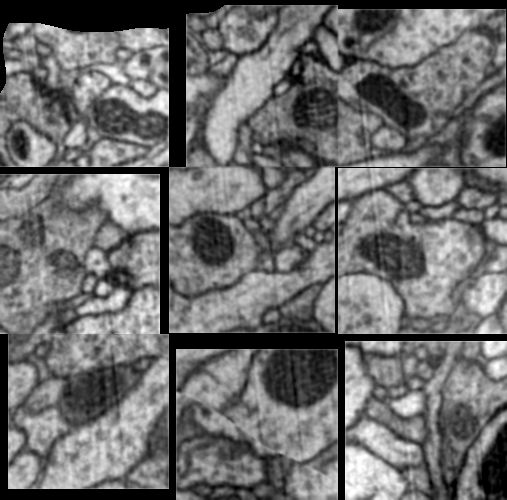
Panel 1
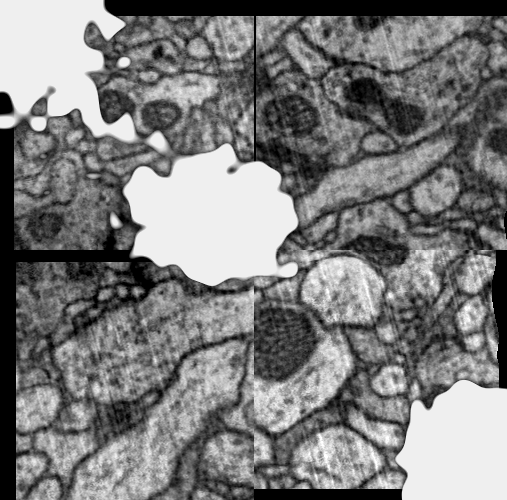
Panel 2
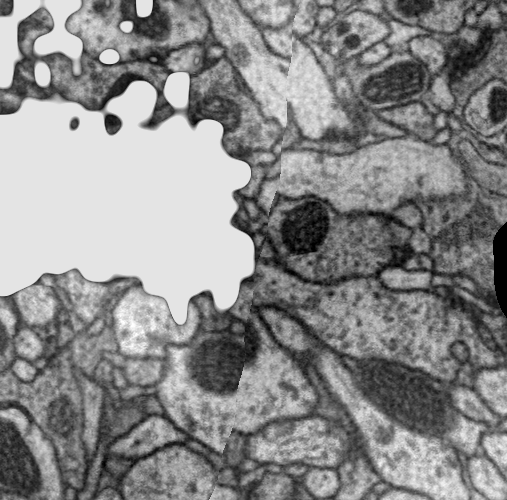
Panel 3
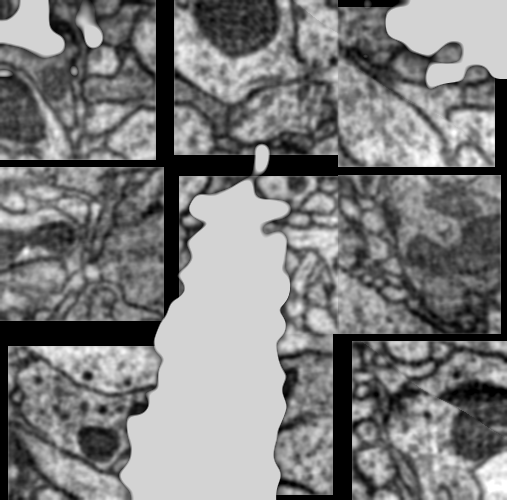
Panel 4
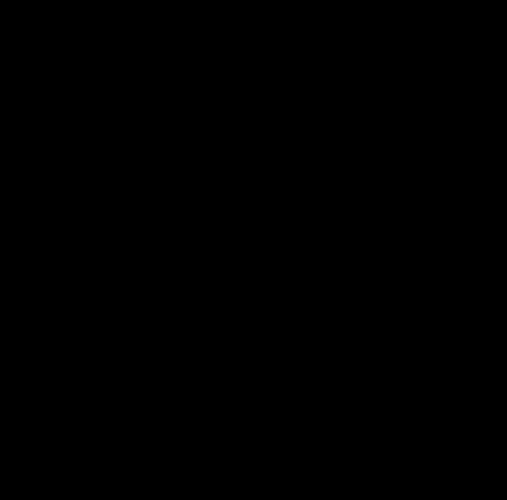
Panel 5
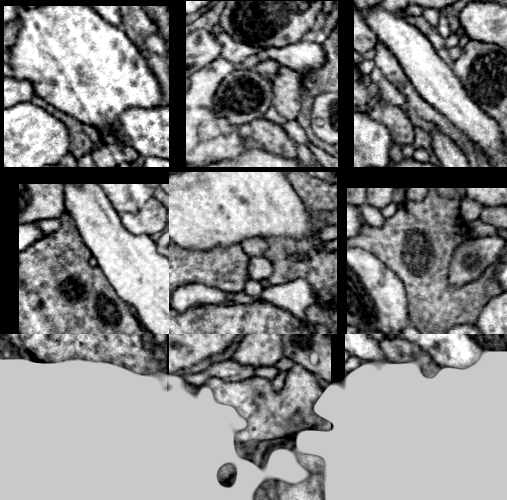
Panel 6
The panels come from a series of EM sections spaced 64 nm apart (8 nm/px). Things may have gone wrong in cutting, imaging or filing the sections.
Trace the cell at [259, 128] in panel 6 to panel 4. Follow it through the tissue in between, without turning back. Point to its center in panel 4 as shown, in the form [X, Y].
[40, 275]

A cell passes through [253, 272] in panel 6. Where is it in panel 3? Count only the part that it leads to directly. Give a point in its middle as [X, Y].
[420, 244]

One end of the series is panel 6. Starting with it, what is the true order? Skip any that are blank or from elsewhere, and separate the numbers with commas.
6, 3, 1, 2, 4

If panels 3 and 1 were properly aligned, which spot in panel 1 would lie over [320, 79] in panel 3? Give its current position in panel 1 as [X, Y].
[216, 101]

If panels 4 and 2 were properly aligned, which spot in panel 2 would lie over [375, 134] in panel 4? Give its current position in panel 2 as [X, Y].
[144, 464]

